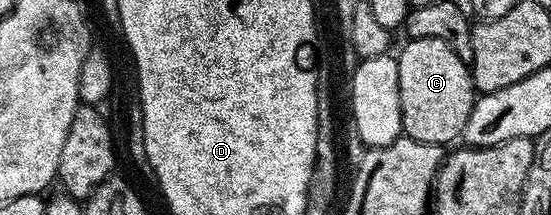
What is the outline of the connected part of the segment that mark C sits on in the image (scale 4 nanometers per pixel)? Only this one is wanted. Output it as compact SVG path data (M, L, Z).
M413 38L404 43L403 51L397 54L403 134L431 145L448 144L462 135L469 112L473 112L477 91L470 65L463 62L445 40Z

